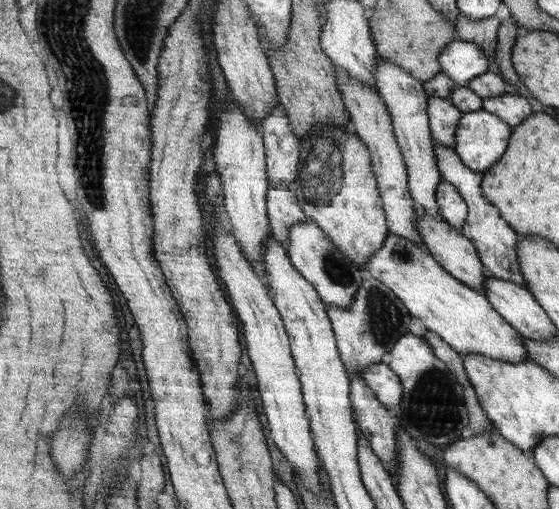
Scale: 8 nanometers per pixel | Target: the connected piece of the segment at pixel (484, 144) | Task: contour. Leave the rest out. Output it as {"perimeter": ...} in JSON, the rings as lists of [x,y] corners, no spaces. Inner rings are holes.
{"perimeter":[[[485,110],[463,113],[455,151],[466,167],[486,172],[508,151],[513,127]]]}

